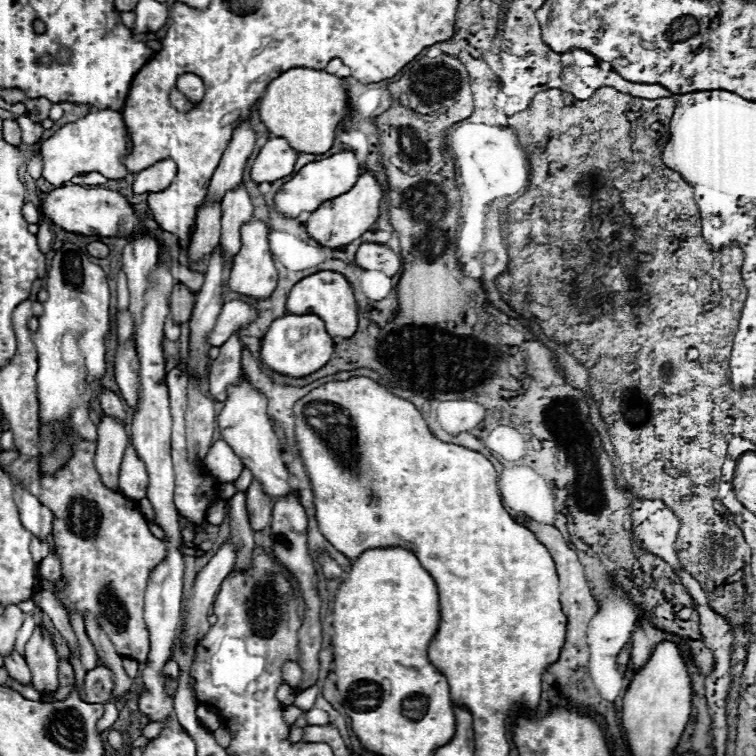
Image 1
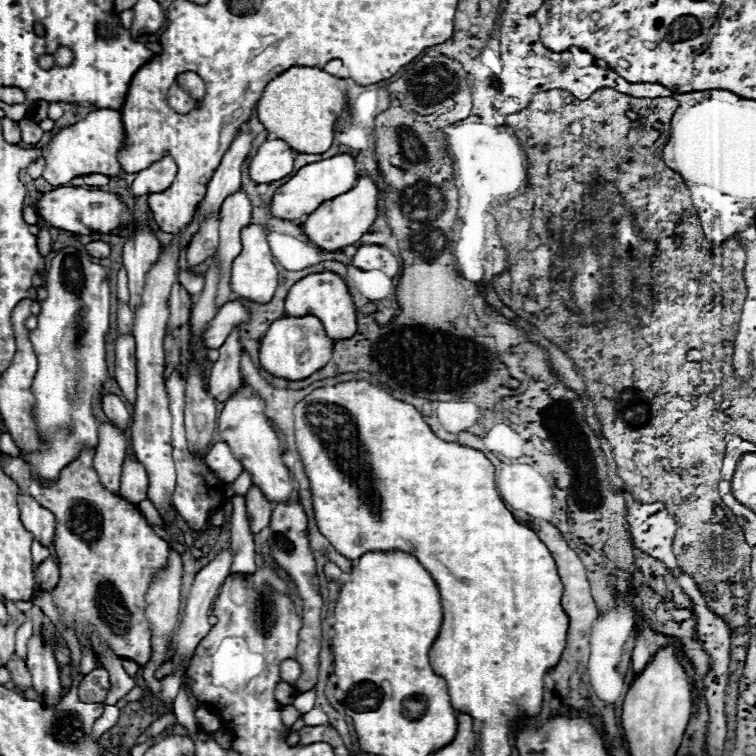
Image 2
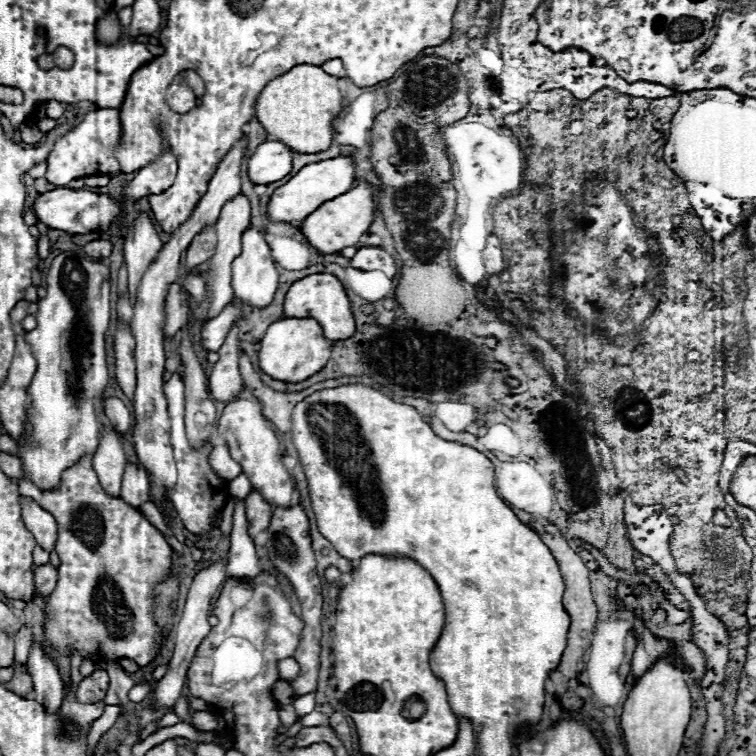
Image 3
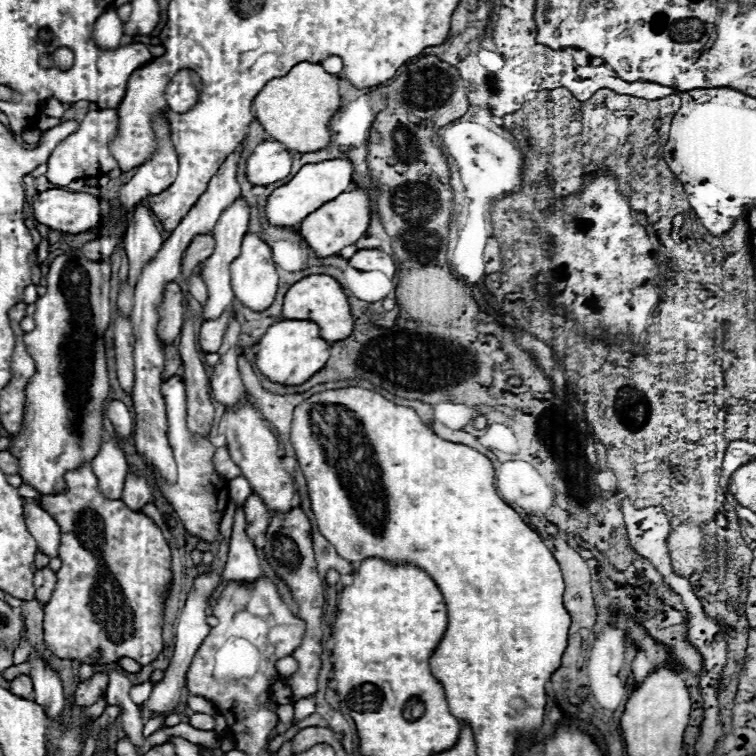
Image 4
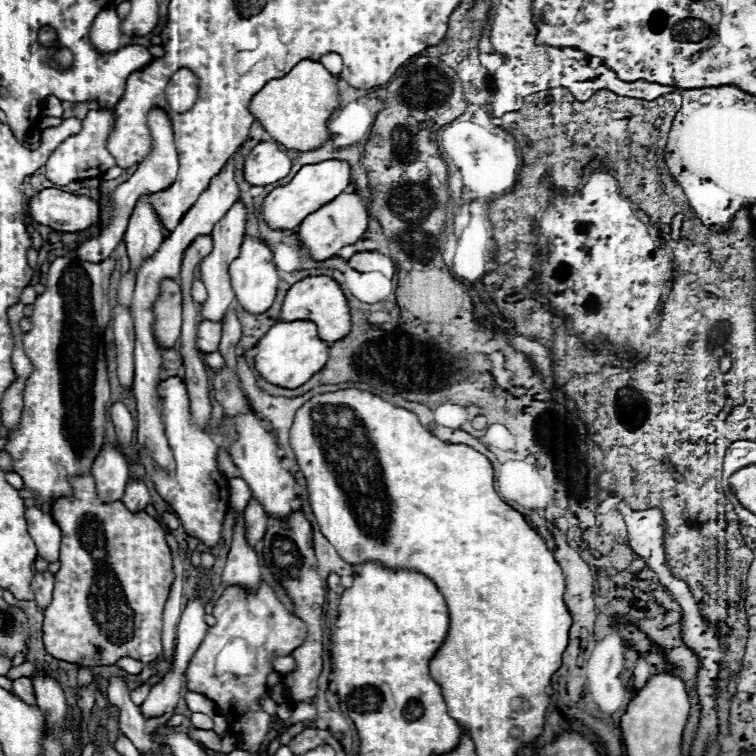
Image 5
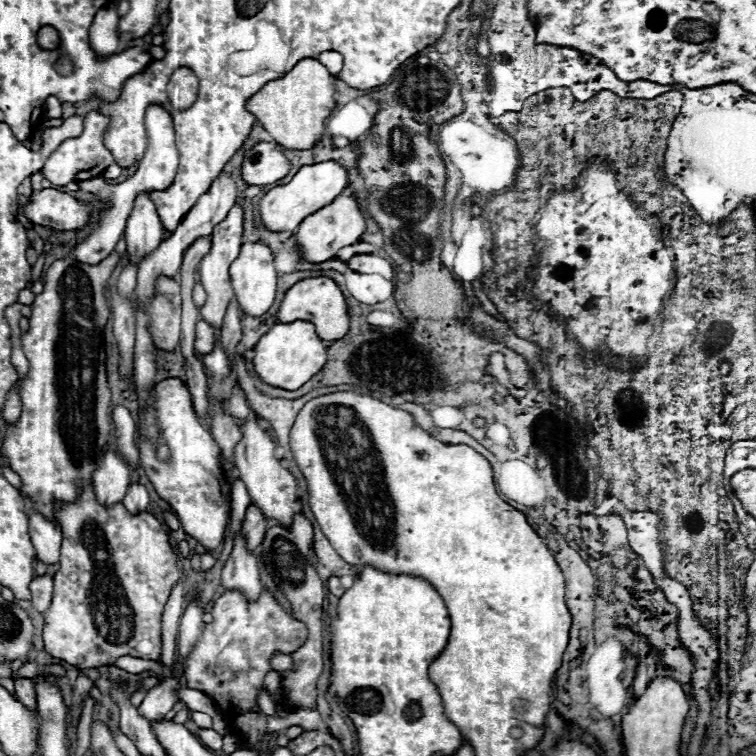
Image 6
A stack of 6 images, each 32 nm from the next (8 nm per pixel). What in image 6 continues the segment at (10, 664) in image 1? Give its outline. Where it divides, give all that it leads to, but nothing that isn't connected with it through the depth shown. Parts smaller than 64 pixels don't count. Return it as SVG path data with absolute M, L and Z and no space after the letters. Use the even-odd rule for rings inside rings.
M16 680L16 696L20 702L24 702L24 706L28 706L28 710L36 710L36 692L34 692L34 682L32 680Z

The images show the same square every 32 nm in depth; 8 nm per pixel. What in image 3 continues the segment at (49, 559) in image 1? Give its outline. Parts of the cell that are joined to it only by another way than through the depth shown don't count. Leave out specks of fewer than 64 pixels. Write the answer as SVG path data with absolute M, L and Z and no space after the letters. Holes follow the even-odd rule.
M50 564L36 568L36 570L34 570L36 596L40 596L40 598L50 596L50 592L52 592L52 590L54 590L54 586L56 586L56 580L58 580L58 570L56 570L56 568L52 568Z

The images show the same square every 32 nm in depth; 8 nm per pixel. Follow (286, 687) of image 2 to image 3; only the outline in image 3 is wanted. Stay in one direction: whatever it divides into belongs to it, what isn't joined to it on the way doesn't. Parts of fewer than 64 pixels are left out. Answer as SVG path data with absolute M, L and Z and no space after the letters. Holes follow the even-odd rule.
M278 680L272 692L274 692L274 700L278 704L292 704L294 702L294 692L292 692L290 684L284 682L284 680Z

